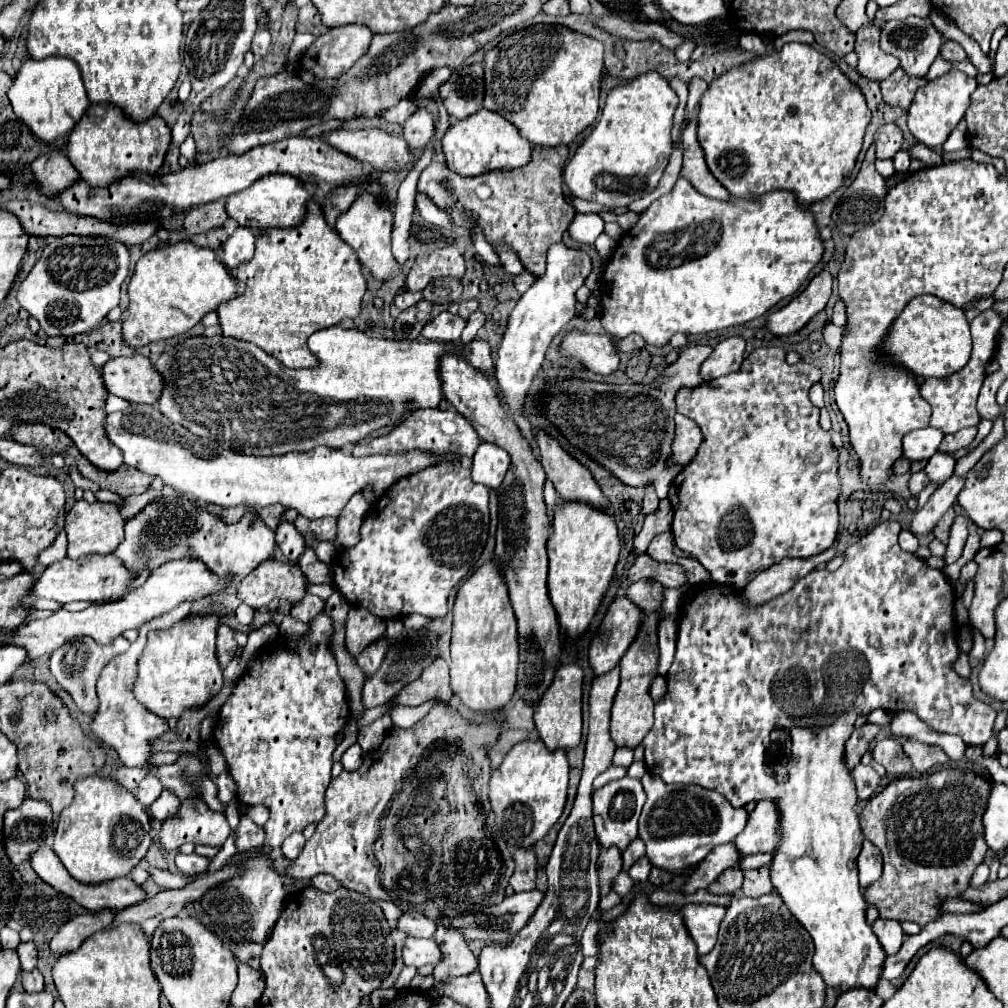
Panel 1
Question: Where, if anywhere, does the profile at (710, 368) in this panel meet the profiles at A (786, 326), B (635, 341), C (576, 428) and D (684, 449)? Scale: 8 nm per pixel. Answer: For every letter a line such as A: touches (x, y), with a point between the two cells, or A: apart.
A: apart
B: apart
C: touches (701, 364)
D: apart

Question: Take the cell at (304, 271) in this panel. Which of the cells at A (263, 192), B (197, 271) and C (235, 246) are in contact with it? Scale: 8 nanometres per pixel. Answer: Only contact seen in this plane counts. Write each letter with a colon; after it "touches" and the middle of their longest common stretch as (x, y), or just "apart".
A: touches (290, 227)
B: touches (235, 296)
C: touches (252, 255)

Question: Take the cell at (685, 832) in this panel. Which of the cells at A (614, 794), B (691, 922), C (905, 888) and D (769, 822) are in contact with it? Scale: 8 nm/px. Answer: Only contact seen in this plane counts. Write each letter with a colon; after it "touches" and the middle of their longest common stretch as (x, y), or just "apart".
A: touches (642, 805)
B: apart
C: apart
D: touches (742, 829)

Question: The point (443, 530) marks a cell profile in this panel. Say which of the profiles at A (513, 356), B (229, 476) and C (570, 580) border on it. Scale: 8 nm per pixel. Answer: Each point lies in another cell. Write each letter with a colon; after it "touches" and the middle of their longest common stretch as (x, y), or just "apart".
A: apart
B: touches (414, 474)
C: apart

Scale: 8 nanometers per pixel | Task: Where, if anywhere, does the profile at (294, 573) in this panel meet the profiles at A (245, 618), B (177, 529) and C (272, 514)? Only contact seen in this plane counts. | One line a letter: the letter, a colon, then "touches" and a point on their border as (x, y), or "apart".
A: touches (248, 605)
B: touches (255, 568)
C: apart

